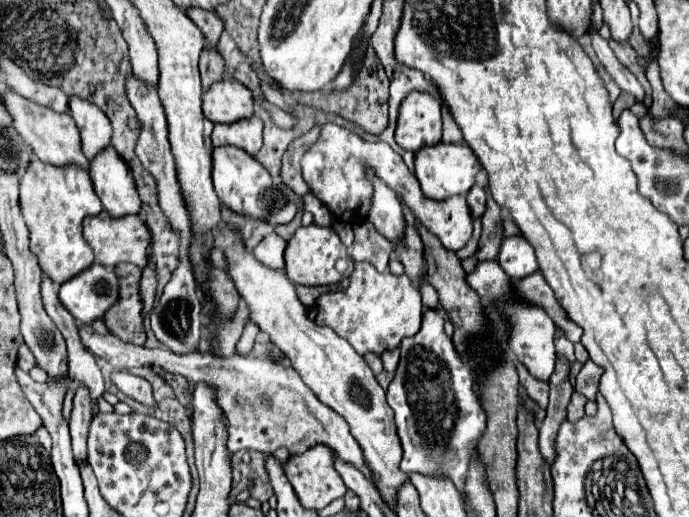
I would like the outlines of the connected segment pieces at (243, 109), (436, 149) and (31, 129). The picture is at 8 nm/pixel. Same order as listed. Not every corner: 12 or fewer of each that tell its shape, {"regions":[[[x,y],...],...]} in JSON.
{"regions":[[[224,79],[202,97],[204,117],[232,123],[254,115],[252,91]],[[458,143],[424,147],[414,175],[428,199],[466,195],[480,161]],[[4,91],[16,131],[44,163],[88,169],[68,113]]]}

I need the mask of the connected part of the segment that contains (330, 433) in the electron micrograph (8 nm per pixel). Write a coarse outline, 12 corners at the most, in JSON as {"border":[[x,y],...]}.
{"border":[[88,333],[114,369],[218,389],[228,449],[328,445],[374,483],[348,423],[272,357],[178,355]]}

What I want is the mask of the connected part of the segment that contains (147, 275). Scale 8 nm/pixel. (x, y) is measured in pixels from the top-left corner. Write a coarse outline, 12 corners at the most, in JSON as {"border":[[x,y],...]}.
{"border":[[154,261],[142,273],[144,311],[152,309],[156,293]]}

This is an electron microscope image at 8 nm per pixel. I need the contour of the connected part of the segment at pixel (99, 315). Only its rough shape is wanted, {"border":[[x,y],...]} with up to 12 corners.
{"border":[[94,263],[58,297],[76,321],[104,319],[118,301],[118,277]]}

